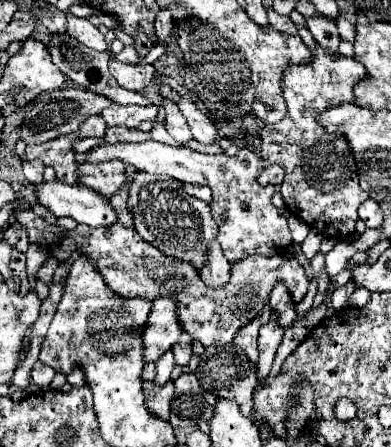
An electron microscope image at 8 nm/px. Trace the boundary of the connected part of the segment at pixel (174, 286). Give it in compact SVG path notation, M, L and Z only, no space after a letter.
M119 223L113 227L77 225L73 231L67 233L67 239L59 247L49 249L49 257L67 261L75 249L85 253L97 265L97 269L107 281L107 287L111 287L115 295L145 299L175 297L179 303L179 321L183 323L183 329L193 339L199 339L205 347L231 343L239 327L243 327L247 321L261 313L265 301L265 285L273 287L277 279L283 279L295 303L301 301L309 289L307 271L297 259L269 257L265 261L263 255L249 255L239 263L231 265L231 279L221 291L207 289L199 279L199 273L191 267L191 263L169 259L151 243L143 241L135 233L135 229L127 229Z

